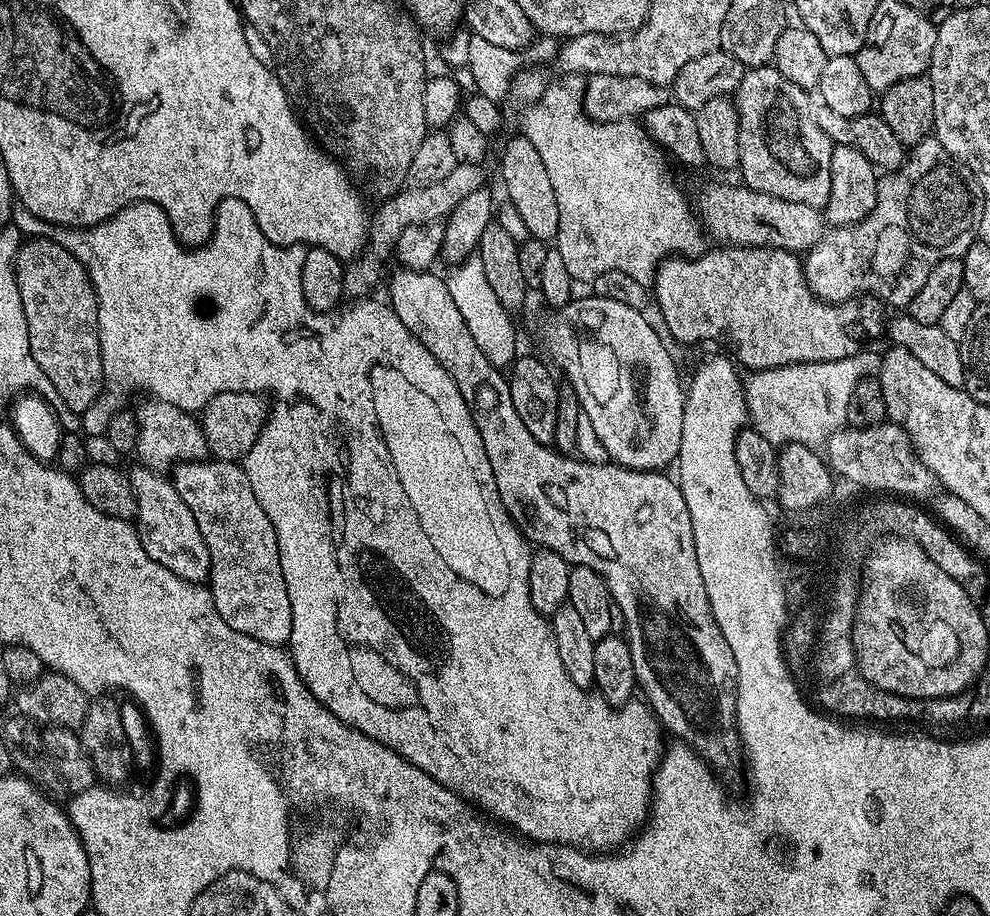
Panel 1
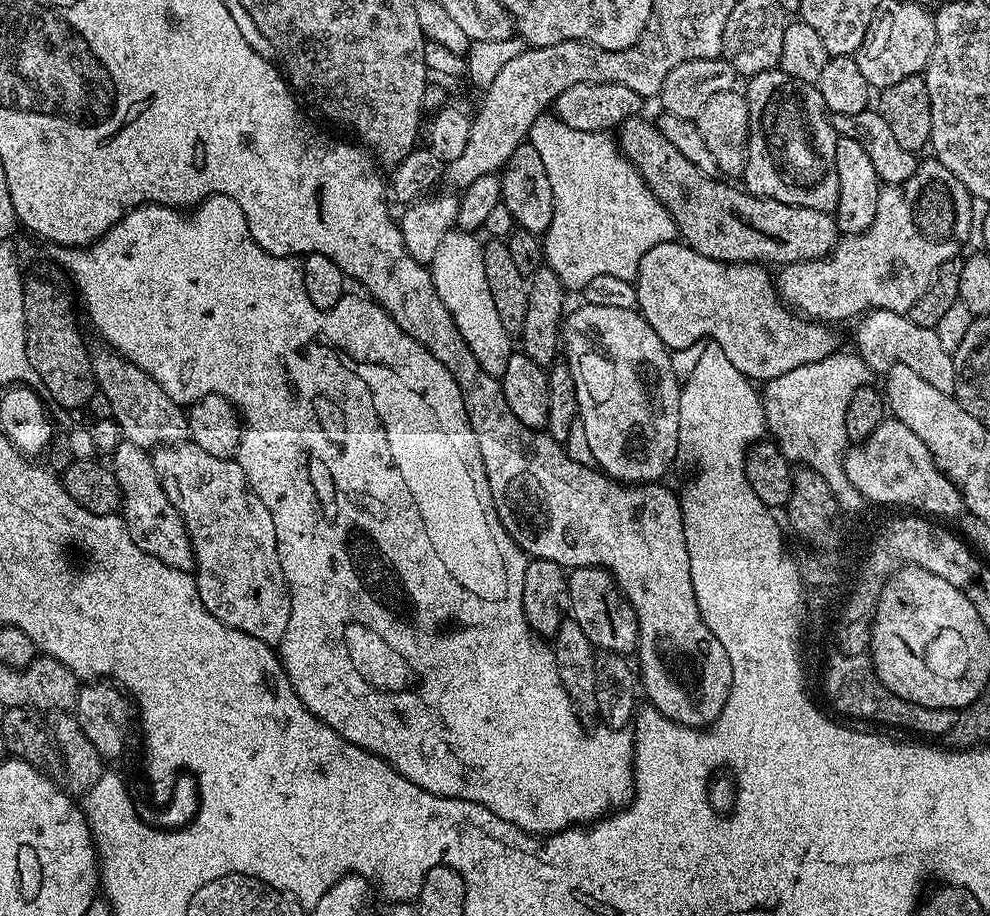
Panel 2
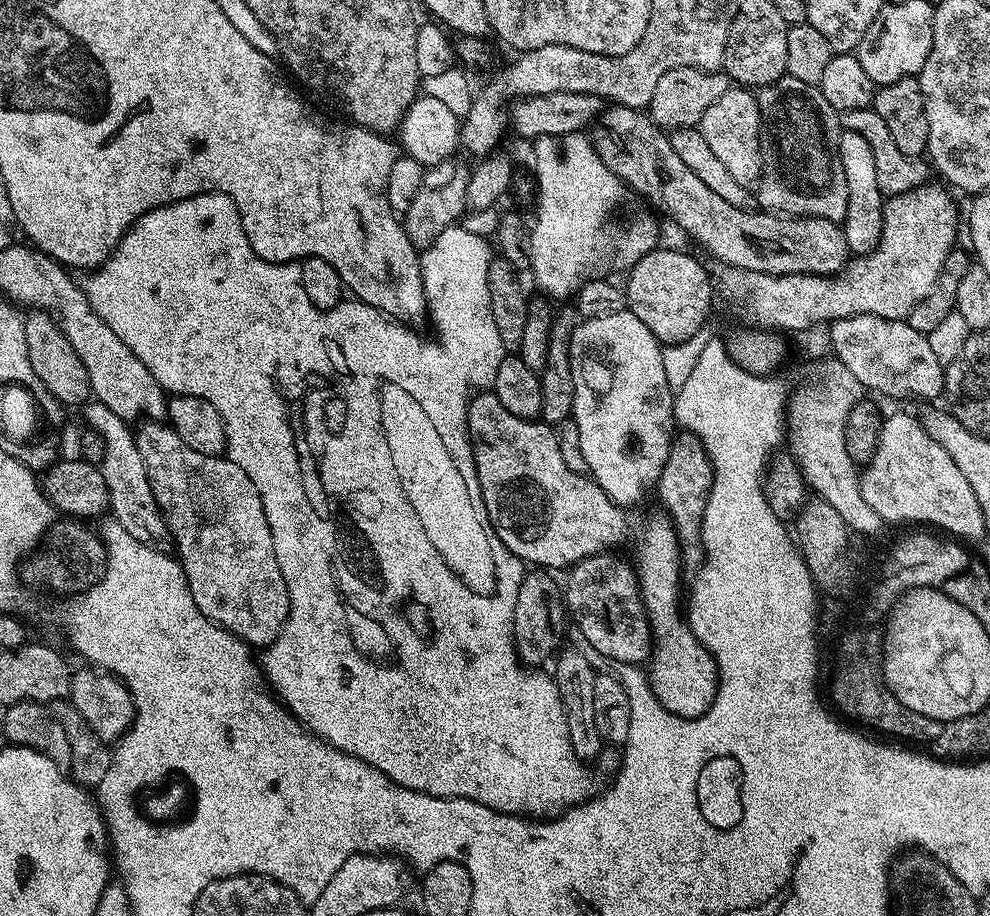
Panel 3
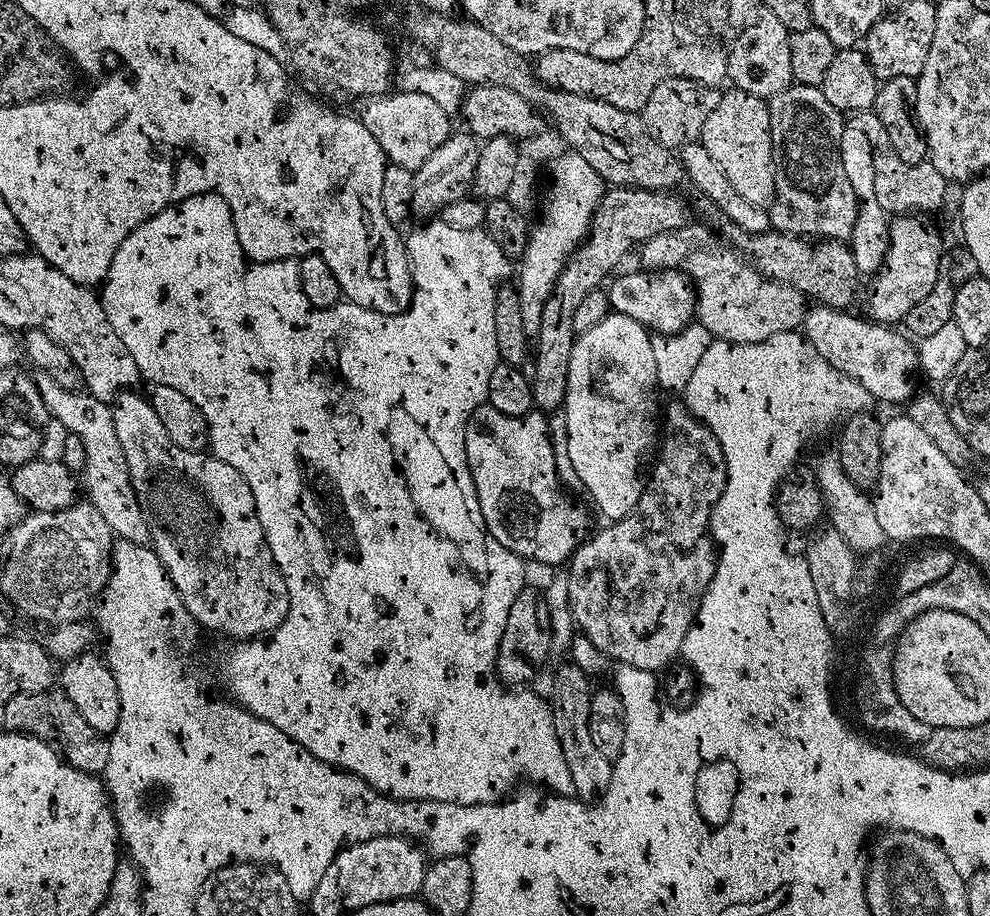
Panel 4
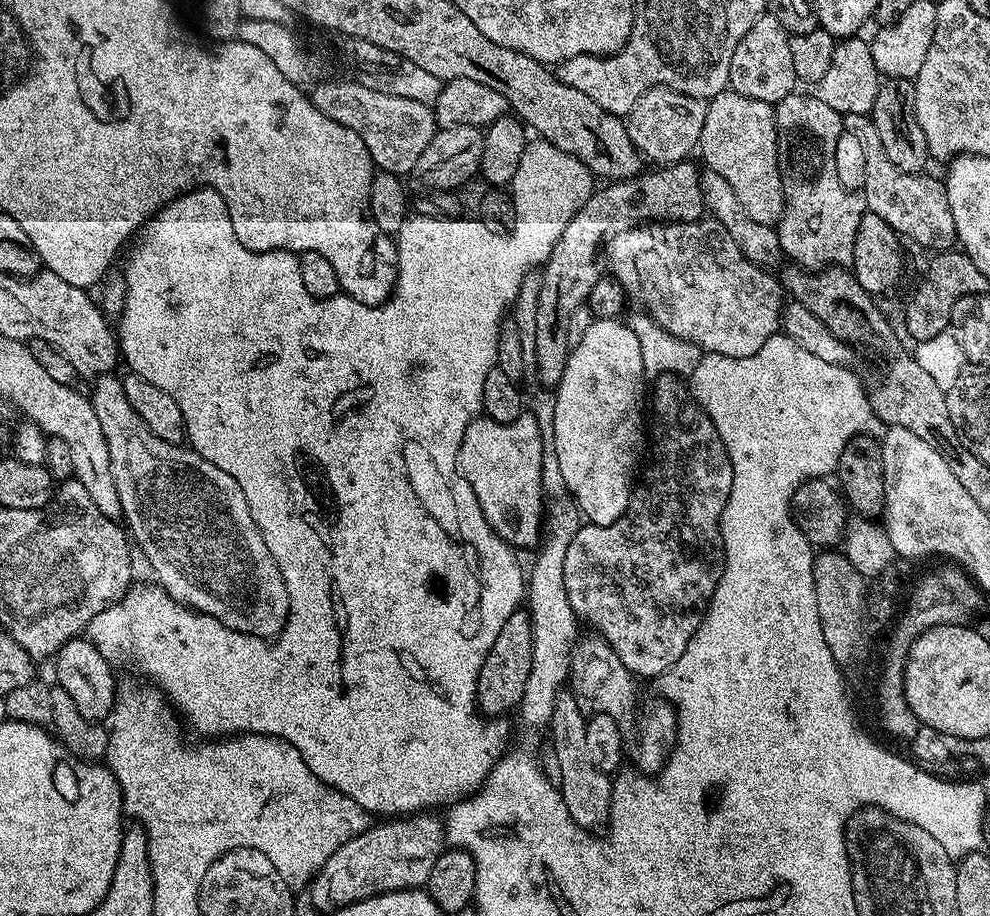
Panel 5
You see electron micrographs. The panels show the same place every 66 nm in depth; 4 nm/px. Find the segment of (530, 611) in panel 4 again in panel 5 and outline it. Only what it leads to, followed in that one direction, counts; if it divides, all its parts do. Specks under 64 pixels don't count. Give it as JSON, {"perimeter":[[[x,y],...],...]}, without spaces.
{"perimeter":[[[524,610],[510,614],[510,618],[506,618],[506,626],[498,630],[490,654],[478,674],[478,682],[474,689],[475,707],[488,718],[503,717],[508,714],[504,712],[510,711],[512,707],[515,709],[528,688],[528,679],[533,679],[534,661],[537,656],[532,633],[532,617]]]}

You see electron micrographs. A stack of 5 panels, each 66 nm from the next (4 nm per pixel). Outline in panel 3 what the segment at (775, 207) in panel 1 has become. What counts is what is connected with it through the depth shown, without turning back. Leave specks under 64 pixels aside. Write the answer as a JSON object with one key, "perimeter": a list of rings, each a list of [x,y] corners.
{"perimeter":[[[612,106],[601,115],[595,125],[594,143],[596,152],[606,162],[614,175],[629,189],[640,196],[645,196],[660,212],[665,212],[690,239],[701,244],[721,265],[740,268],[743,272],[761,272],[771,276],[834,276],[844,269],[850,259],[848,253],[848,236],[839,223],[813,216],[786,216],[773,214],[767,210],[749,210],[730,206],[719,194],[714,194],[690,166],[678,158],[671,139],[655,124],[647,111],[638,108]]]}

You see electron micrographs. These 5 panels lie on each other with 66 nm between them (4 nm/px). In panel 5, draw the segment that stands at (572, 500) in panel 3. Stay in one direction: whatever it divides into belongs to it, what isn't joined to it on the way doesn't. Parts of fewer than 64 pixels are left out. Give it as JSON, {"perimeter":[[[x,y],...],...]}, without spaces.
{"perimeter":[[[483,414],[471,420],[462,434],[462,446],[458,450],[460,472],[470,482],[474,498],[482,506],[482,514],[488,525],[513,549],[535,549],[541,543],[546,523],[546,499],[543,488],[543,456],[546,437],[532,414],[519,416],[514,422],[494,422]]]}

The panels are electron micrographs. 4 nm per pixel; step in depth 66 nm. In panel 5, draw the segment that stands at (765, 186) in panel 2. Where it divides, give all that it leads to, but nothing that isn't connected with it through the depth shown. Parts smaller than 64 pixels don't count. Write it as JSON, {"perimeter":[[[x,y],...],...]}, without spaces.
{"perimeter":[[[803,90],[792,92],[774,107],[784,178],[785,208],[778,221],[781,253],[806,270],[851,265],[852,255],[858,252],[858,222],[866,209],[863,195],[847,192],[840,181],[836,151],[840,132],[842,136],[845,131],[842,116],[819,95],[807,96]]]}

